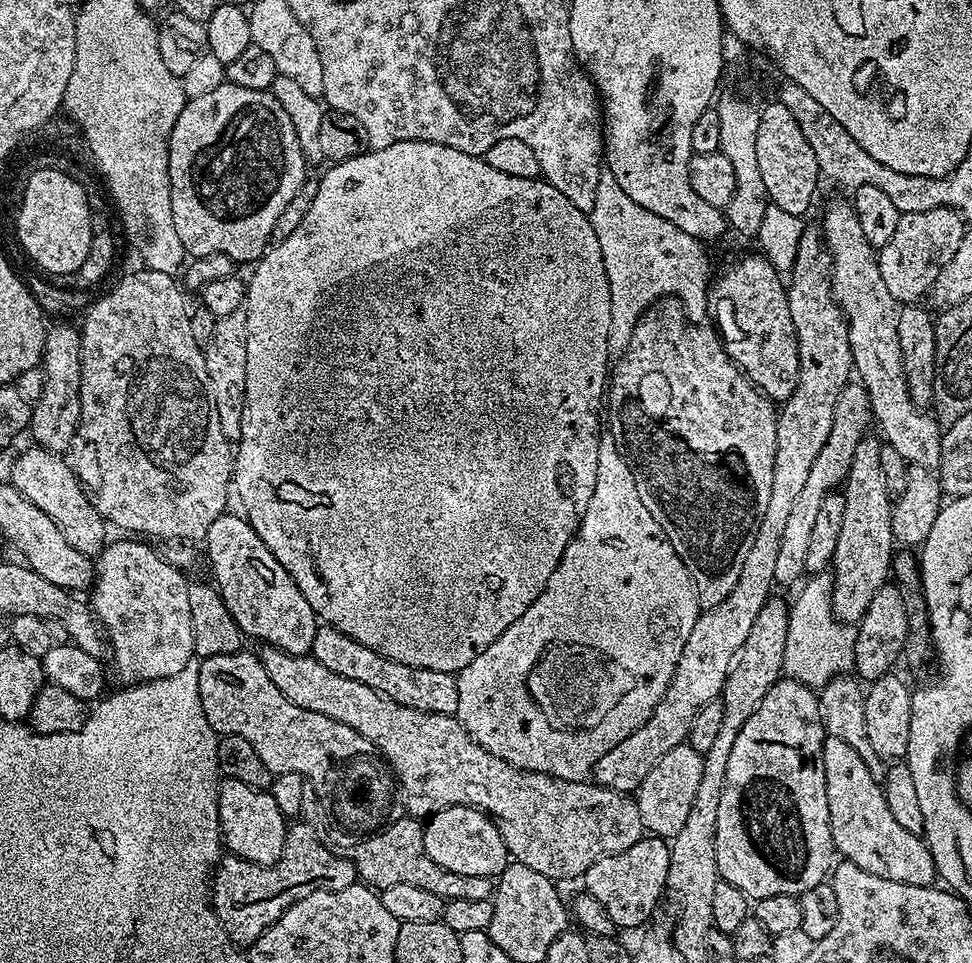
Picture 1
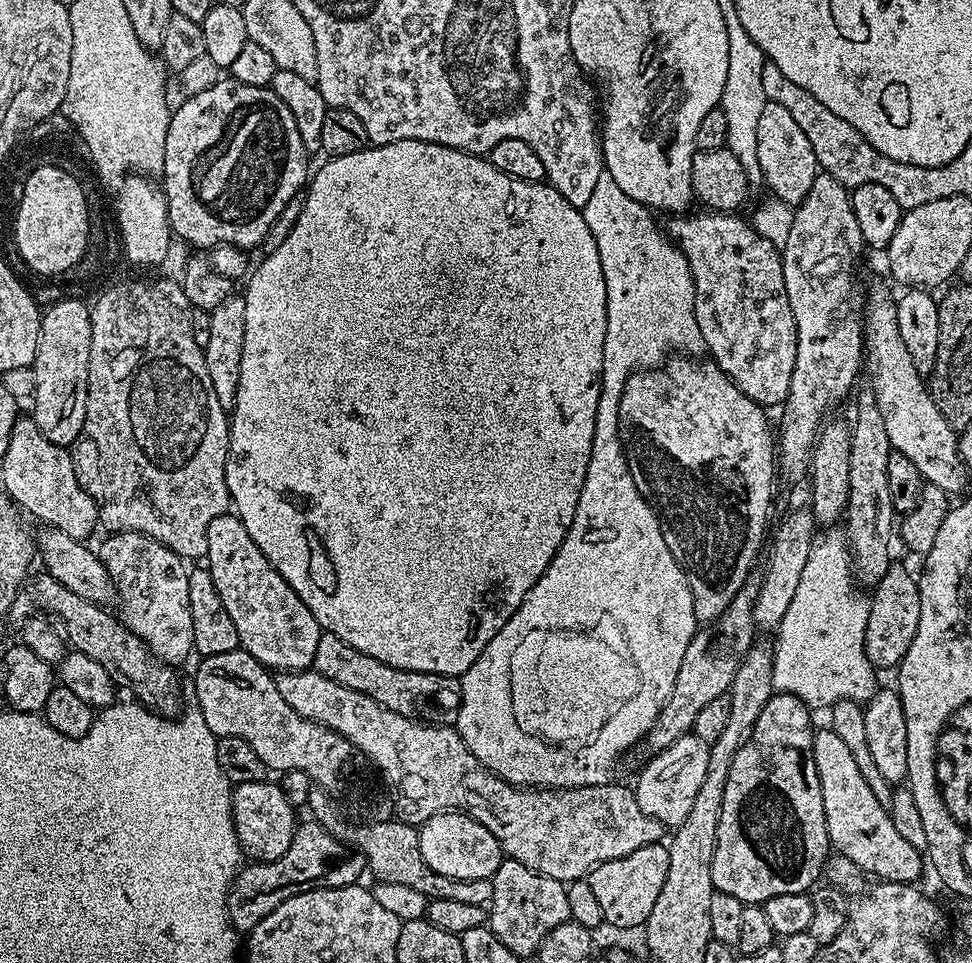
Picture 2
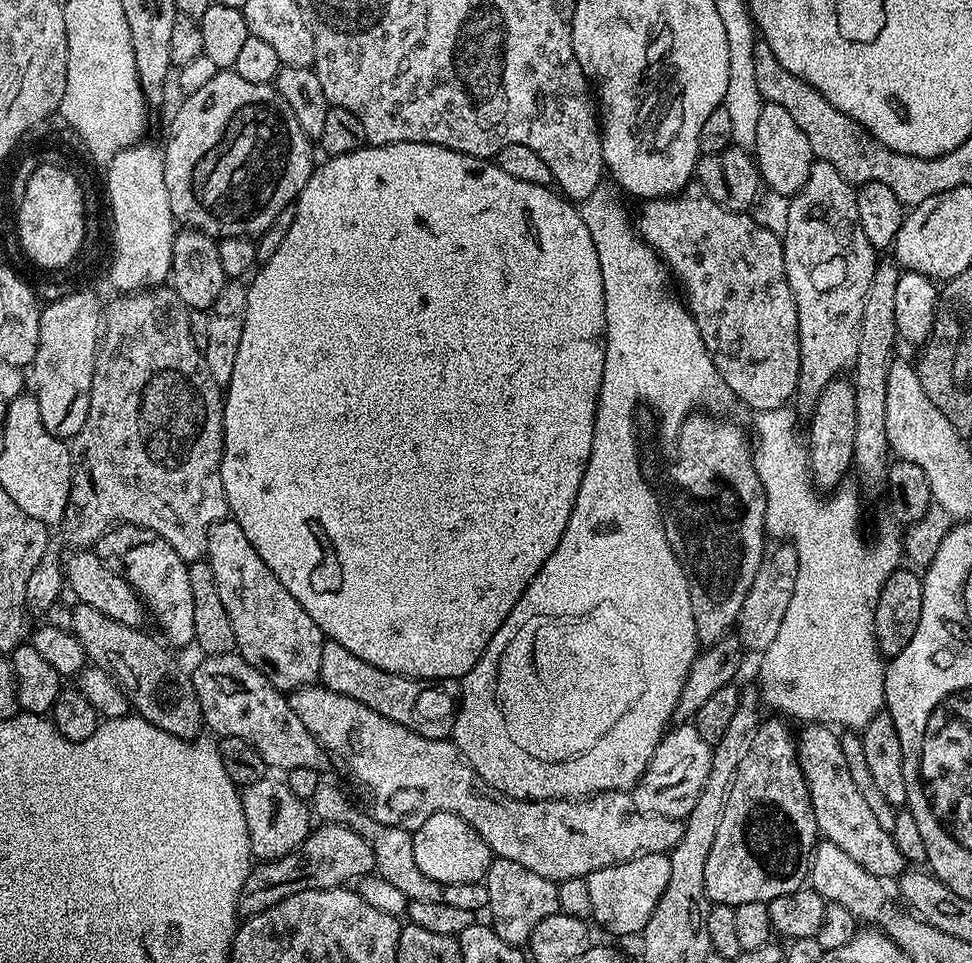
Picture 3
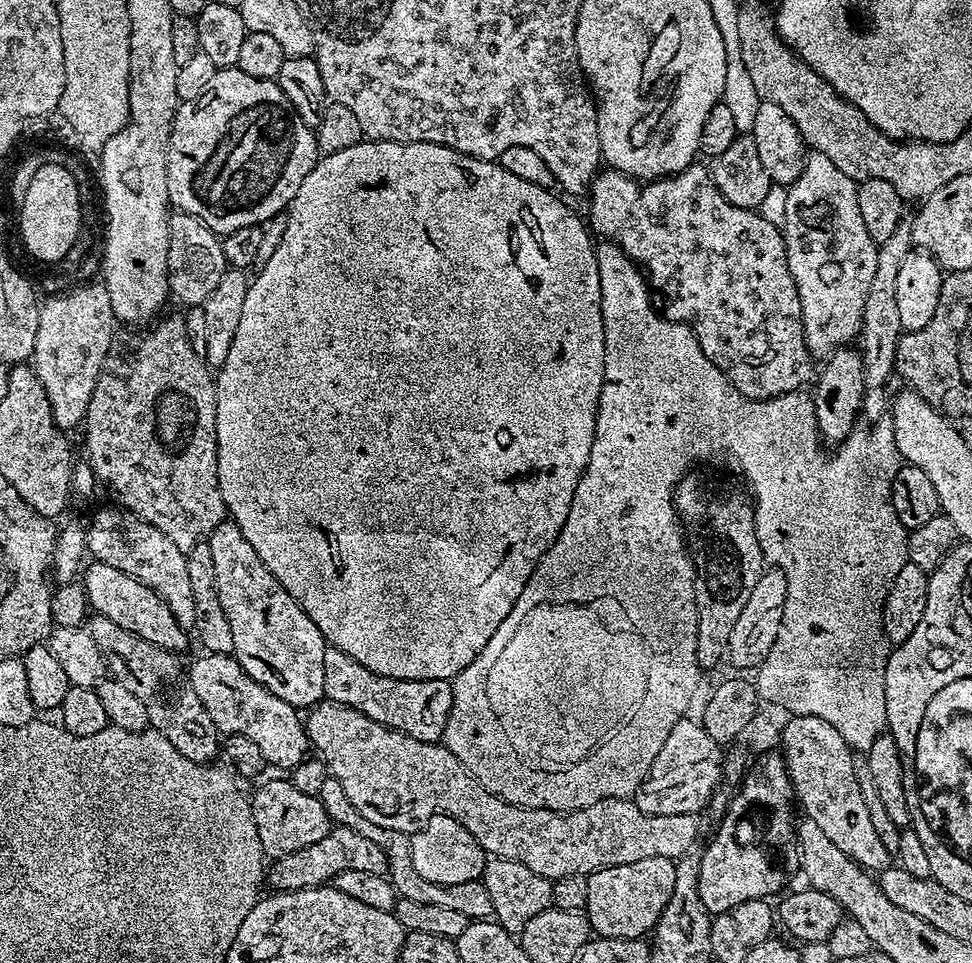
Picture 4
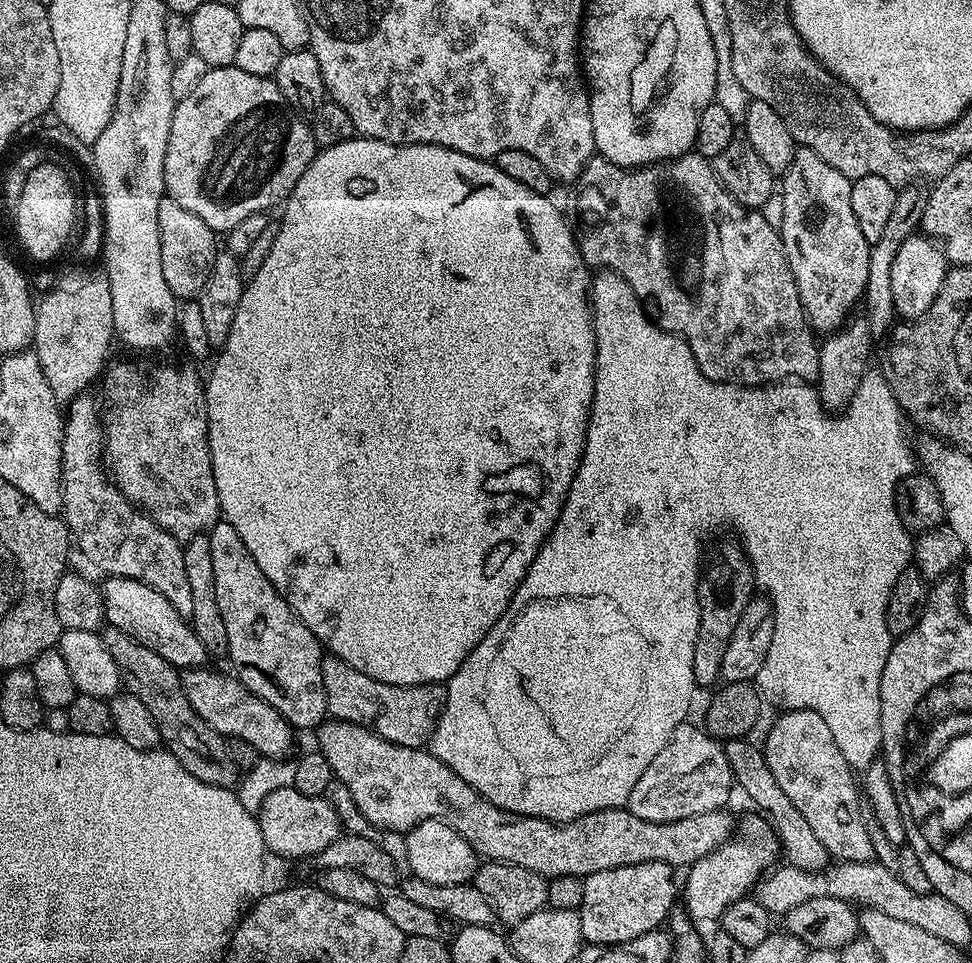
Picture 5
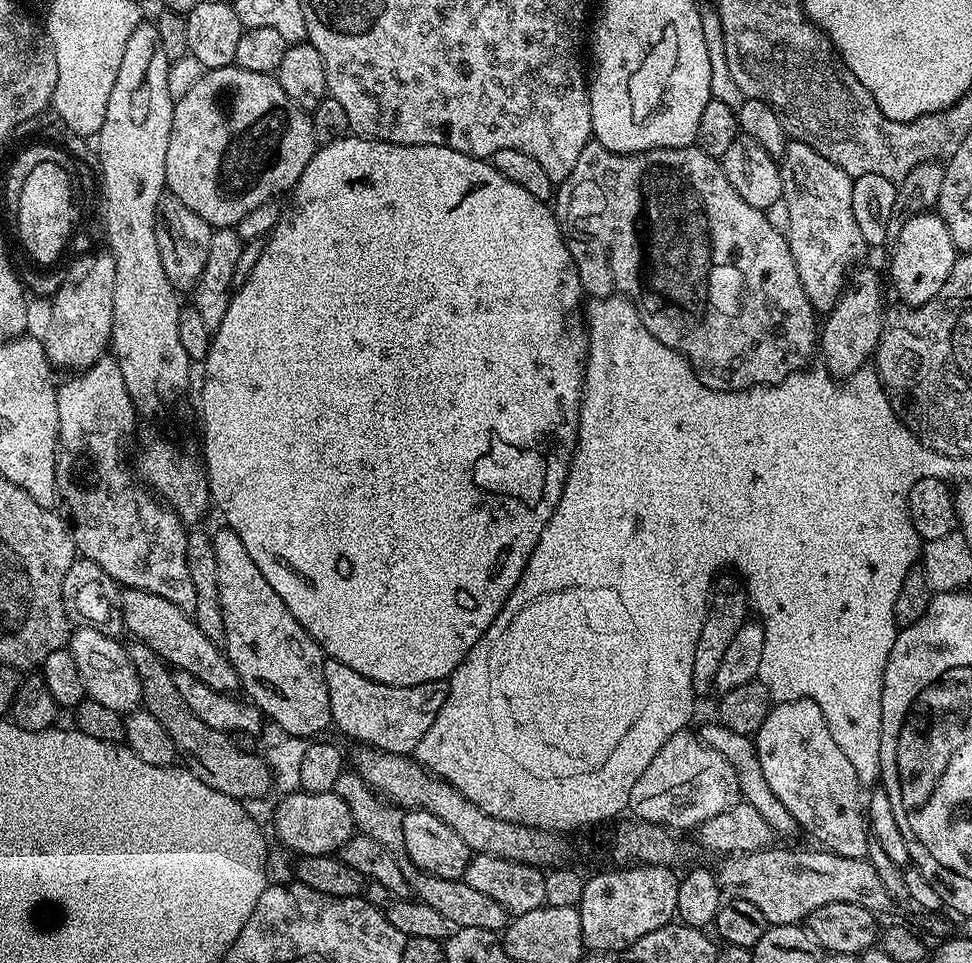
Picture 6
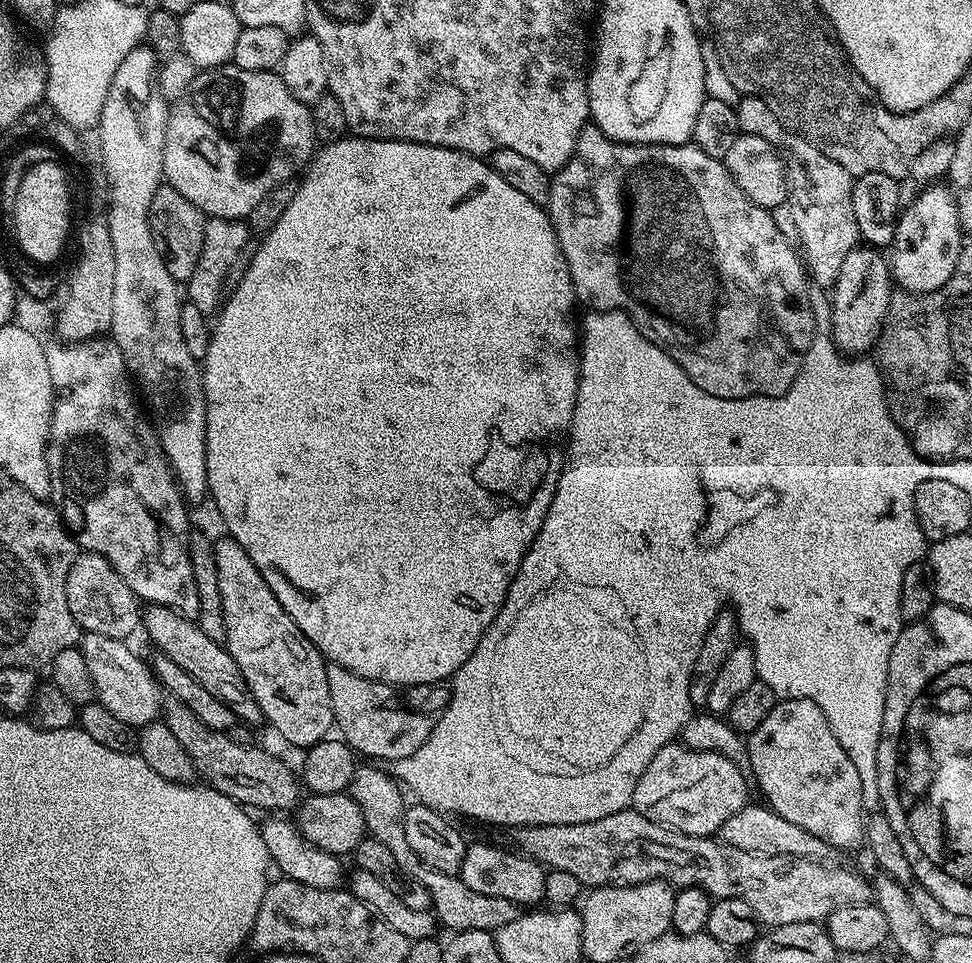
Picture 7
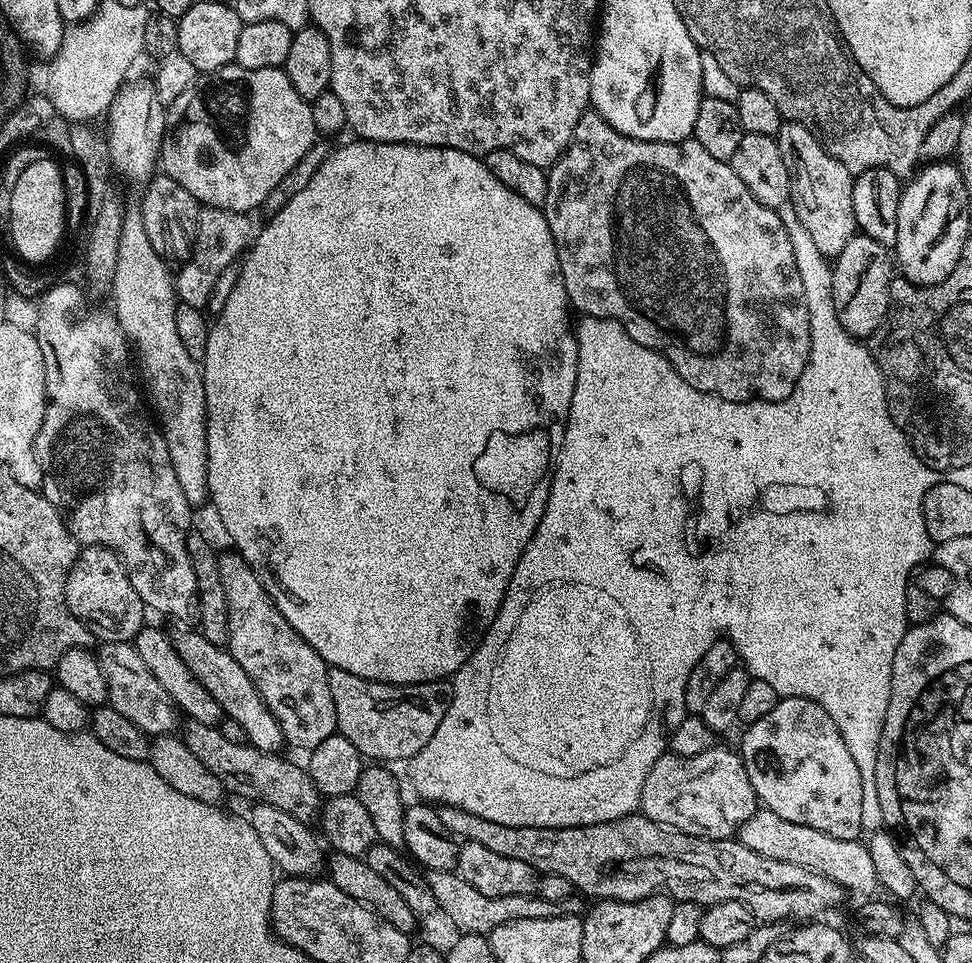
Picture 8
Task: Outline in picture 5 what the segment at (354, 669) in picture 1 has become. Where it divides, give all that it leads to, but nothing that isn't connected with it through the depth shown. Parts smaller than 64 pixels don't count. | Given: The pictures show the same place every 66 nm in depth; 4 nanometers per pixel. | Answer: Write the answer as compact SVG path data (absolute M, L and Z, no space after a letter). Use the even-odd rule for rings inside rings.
M331 654L325 655L322 662L322 682L329 713L335 719L361 724L398 746L411 748L424 748L431 741L448 693L443 683L394 686L378 682Z

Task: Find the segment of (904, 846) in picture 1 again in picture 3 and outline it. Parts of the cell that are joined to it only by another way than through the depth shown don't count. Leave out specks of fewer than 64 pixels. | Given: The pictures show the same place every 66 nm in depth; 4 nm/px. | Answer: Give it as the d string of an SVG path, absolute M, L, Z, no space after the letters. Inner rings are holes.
M808 722L798 732L796 741L796 758L800 761L800 769L804 780L808 783L808 793L812 803L812 813L816 819L819 835L823 839L834 842L838 850L850 854L858 866L862 866L870 874L881 878L899 877L905 871L904 855L894 846L891 831L883 828L874 818L874 810L866 806L866 798L858 794L854 786L854 778L850 778L850 766L846 766L846 757L842 754L840 736L829 725L819 722Z

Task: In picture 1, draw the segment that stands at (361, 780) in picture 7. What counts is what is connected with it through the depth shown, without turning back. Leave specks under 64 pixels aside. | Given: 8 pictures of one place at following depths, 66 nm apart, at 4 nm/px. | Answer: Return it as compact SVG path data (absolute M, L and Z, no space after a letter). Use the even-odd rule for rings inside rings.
M397 818L378 832L363 837L361 844L356 844L350 853L350 859L356 868L357 877L373 890L383 890L399 883L416 886L419 889L428 890L431 894L440 896L447 902L454 898L467 898L483 900L489 899L494 892L494 880L491 876L479 876L478 874L454 874L454 870L446 870L426 854L424 845L424 824L416 818Z

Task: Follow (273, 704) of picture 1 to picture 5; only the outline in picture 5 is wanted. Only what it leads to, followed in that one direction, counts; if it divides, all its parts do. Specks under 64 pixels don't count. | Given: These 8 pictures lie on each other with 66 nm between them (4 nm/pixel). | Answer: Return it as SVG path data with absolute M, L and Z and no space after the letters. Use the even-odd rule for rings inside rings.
M201 666L187 669L183 673L182 679L190 706L194 706L196 713L221 736L241 740L254 746L254 750L261 757L284 758L289 755L287 752L292 748L292 735L294 735L292 725L286 722L286 718L282 714L278 714L278 710L274 706L270 706L270 702L255 696L235 675L223 676L220 672L211 672L208 666Z

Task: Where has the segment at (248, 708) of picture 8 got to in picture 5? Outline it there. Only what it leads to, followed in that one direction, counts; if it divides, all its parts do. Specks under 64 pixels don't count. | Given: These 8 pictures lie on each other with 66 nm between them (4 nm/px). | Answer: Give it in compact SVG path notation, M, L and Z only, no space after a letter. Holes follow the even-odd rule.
M108 576L102 584L104 620L122 634L134 638L142 646L154 650L178 670L201 667L209 659L191 623L158 590L125 576Z

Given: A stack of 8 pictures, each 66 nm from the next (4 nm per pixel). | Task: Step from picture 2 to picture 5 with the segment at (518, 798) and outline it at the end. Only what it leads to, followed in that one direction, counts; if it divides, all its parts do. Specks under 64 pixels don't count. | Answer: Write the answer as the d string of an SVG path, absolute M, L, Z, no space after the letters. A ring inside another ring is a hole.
M335 718L325 719L315 729L318 751L323 754L332 768L332 775L339 783L350 790L354 802L368 821L377 828L387 828L401 834L407 833L420 820L445 820L476 852L477 857L488 862L511 862L538 875L585 877L598 870L610 870L623 864L637 864L651 860L664 860L673 866L690 866L698 858L710 854L715 848L721 848L734 831L732 816L728 810L694 814L694 818L682 818L678 822L655 824L638 818L627 807L607 808L594 814L586 814L570 824L552 824L542 818L519 816L513 812L503 812L486 798L482 798L469 784L462 782L446 762L442 762L430 750L398 746L382 738L370 728L361 724L351 724Z

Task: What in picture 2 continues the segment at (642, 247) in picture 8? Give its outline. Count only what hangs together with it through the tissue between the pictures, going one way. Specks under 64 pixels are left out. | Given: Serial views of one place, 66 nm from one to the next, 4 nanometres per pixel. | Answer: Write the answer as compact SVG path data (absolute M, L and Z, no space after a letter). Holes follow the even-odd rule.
M700 210L697 216L693 214L676 214L671 217L672 220L666 224L666 231L676 247L682 250L686 262L690 266L690 274L694 282L696 297L694 298L694 314L698 322L700 339L703 347L708 347L711 359L718 365L725 374L734 381L738 390L746 394L754 402L762 406L768 404L783 405L784 399L790 394L790 378L794 378L794 358L798 358L798 342L796 341L796 323L794 322L794 310L790 310L790 298L786 298L786 278L784 277L784 261L778 248L762 238L761 234L755 232L751 223L747 219L739 220L739 215L726 212L714 212L711 210Z

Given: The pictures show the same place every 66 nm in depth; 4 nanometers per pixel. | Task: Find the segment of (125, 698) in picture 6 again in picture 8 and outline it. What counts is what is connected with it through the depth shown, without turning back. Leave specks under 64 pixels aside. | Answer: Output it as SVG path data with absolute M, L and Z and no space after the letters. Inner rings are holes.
M122 641L104 642L99 646L101 648L96 652L96 660L102 666L106 700L109 705L112 703L113 713L128 718L149 737L171 733L176 724L178 709L166 690L162 690L158 678L154 678L154 674L150 674L148 667L143 664L142 658L138 658L138 650L131 643Z

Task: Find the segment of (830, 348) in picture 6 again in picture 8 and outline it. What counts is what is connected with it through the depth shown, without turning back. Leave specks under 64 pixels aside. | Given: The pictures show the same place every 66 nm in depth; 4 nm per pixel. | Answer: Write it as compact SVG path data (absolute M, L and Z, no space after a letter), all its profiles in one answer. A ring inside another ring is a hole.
M857 234L842 246L842 254L838 254L832 264L832 293L834 310L849 334L868 338L880 329L880 323L888 313L888 295L893 279L894 260L885 245L874 242L874 238L869 236Z

